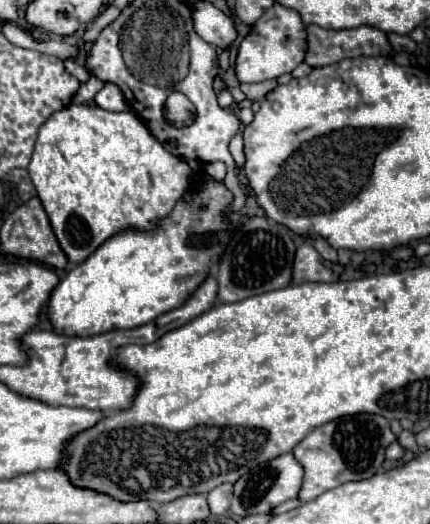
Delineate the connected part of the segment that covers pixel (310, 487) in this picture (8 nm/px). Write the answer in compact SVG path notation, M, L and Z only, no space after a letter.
M356 414L332 420L324 426L312 430L296 448L294 458L304 468L302 488L298 492L300 502L310 502L322 492L336 488L350 480L366 480L374 476L382 462L386 448L396 440L394 432L390 430L390 422L378 414Z

